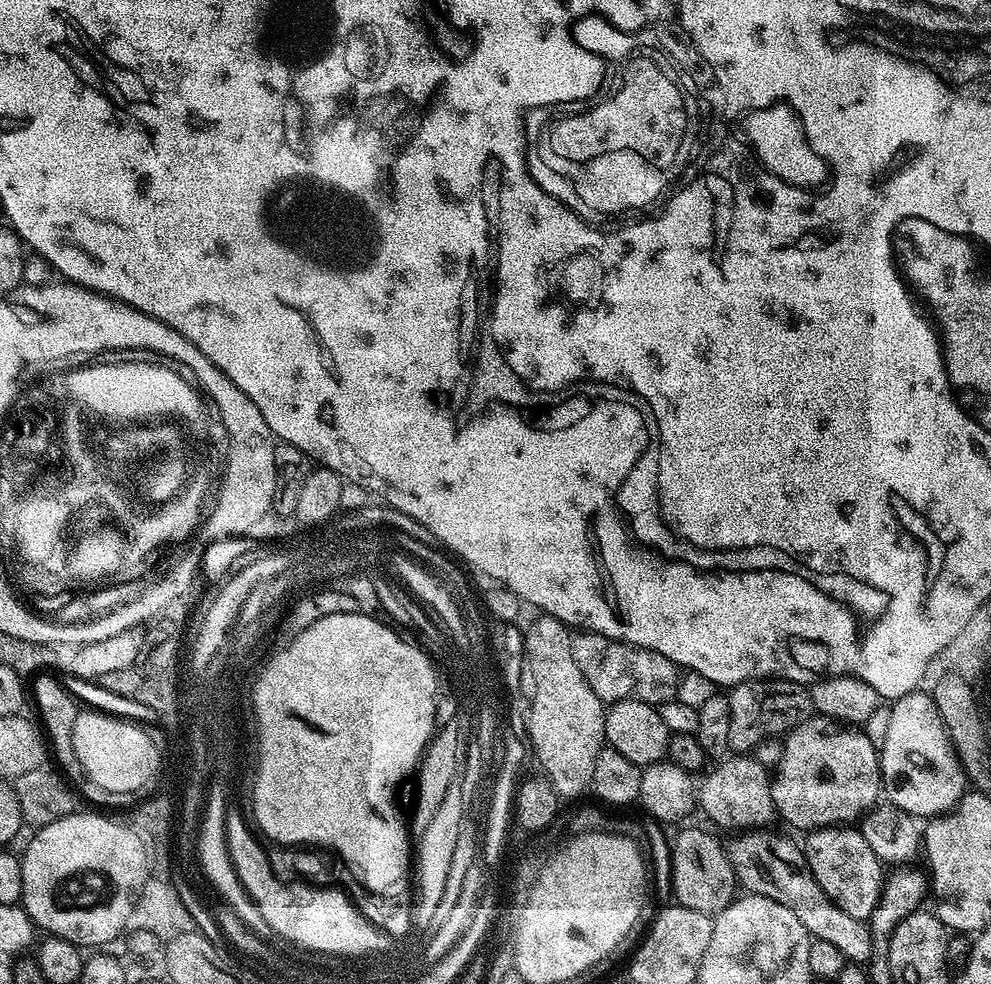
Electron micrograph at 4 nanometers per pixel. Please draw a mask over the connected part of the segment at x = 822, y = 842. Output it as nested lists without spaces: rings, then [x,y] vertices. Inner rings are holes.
[[[833,826],[817,828],[805,836],[808,837],[802,840],[804,857],[826,898],[830,898],[838,910],[846,910],[850,918],[867,920],[880,901],[886,868],[875,856],[862,832],[852,826]]]

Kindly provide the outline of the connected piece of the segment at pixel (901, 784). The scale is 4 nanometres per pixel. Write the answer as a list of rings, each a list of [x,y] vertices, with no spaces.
[[[917,690],[891,701],[886,742],[878,746],[880,778],[887,803],[911,815],[942,816],[966,795],[966,777],[952,749],[942,714],[927,691]]]

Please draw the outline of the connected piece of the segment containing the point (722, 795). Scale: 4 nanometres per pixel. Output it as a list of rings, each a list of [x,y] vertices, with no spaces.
[[[732,754],[721,759],[712,773],[699,781],[698,808],[705,812],[720,828],[736,830],[764,830],[778,813],[772,797],[772,781],[769,769],[763,768],[751,755]]]

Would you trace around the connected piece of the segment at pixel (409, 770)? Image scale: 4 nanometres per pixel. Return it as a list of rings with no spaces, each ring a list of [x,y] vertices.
[[[357,610],[350,614],[330,614],[314,626],[302,630],[293,641],[283,645],[281,652],[276,652],[268,660],[268,665],[259,669],[252,687],[252,706],[256,716],[259,733],[260,765],[254,777],[256,784],[252,788],[252,812],[256,815],[255,827],[265,832],[277,845],[323,846],[339,856],[357,876],[361,884],[372,892],[391,893],[392,887],[404,876],[404,867],[409,867],[408,840],[409,825],[400,817],[396,809],[396,787],[413,775],[414,769],[421,762],[421,757],[429,747],[434,736],[436,722],[436,690],[438,691],[438,672],[423,647],[415,648],[408,640],[403,640],[395,627],[387,628],[380,620],[372,616],[363,616]]]

